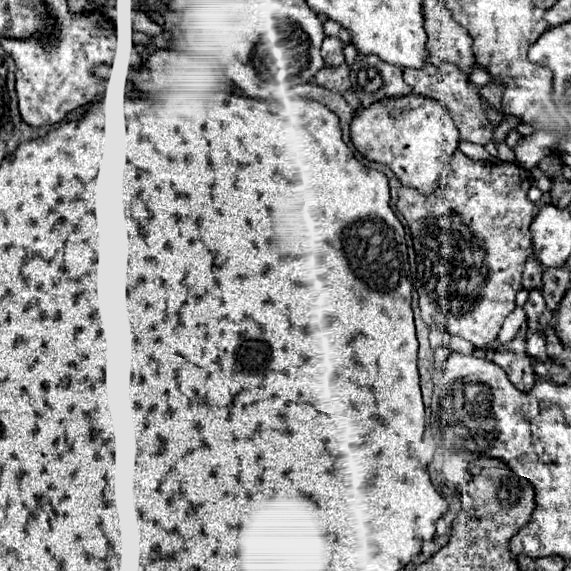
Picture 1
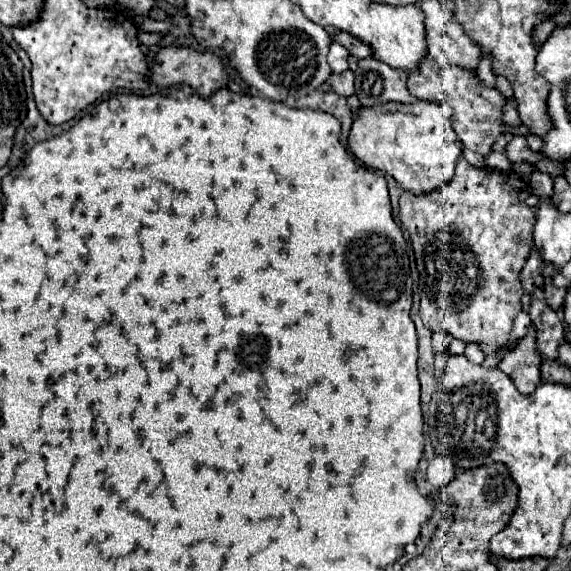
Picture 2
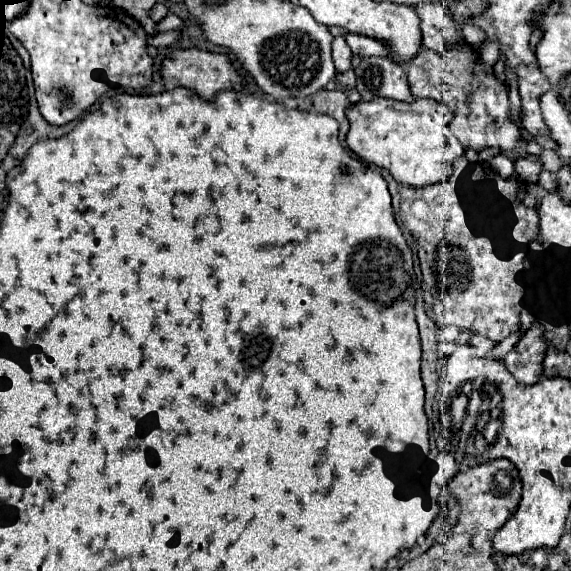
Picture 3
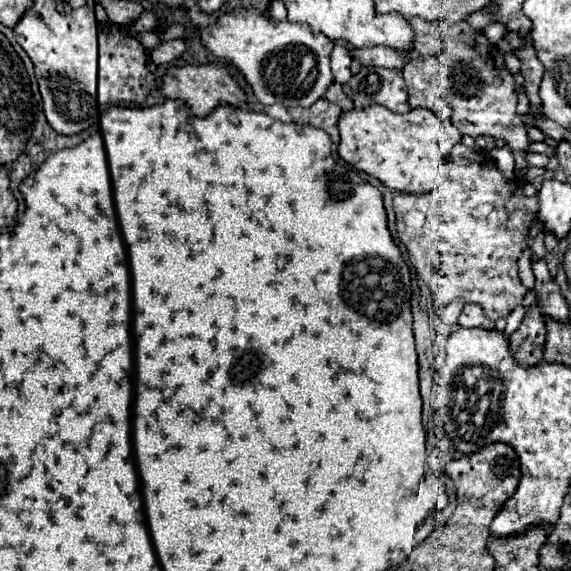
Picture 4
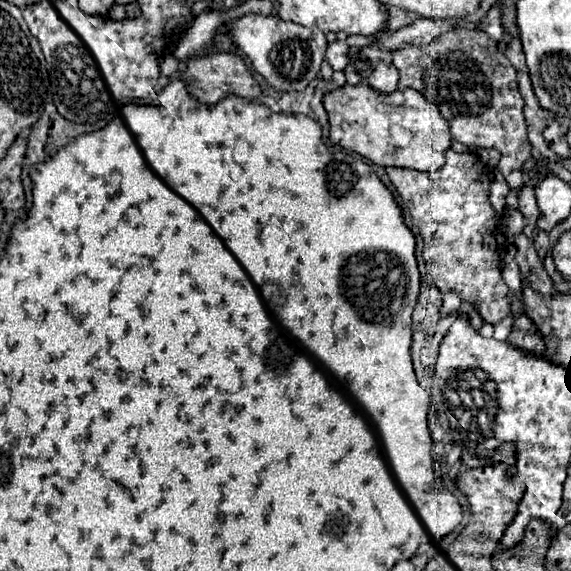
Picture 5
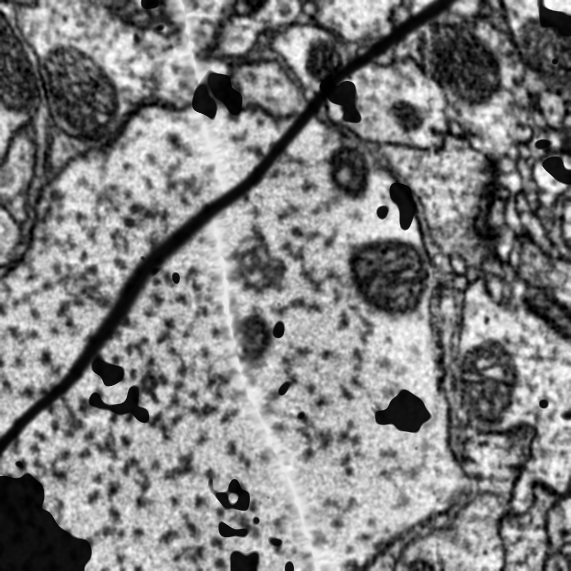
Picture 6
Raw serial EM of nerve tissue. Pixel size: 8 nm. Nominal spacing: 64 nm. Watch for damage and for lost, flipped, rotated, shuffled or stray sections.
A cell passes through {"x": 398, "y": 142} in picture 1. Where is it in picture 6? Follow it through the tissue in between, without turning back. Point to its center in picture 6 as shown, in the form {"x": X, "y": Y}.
{"x": 399, "y": 103}

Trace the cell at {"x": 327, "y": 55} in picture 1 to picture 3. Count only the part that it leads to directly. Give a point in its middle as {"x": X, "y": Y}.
{"x": 343, "y": 56}

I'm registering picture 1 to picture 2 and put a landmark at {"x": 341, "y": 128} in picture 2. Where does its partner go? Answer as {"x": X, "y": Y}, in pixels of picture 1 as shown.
{"x": 339, "y": 119}

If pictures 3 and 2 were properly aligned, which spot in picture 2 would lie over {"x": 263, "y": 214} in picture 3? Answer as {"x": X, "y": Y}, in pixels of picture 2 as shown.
{"x": 263, "y": 214}

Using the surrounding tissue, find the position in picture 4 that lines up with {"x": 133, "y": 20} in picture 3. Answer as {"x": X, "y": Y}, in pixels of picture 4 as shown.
{"x": 125, "y": 33}

